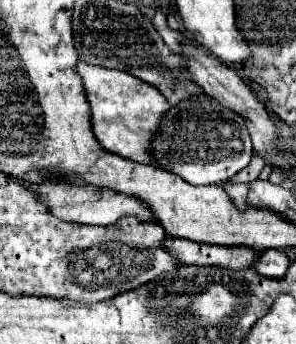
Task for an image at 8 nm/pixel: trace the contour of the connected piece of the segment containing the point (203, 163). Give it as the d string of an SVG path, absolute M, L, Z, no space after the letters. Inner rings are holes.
M209 94L191 96L181 100L161 118L151 140L153 164L181 176L185 182L199 184L219 184L243 170L253 158L251 138L245 126L245 118L225 108Z

